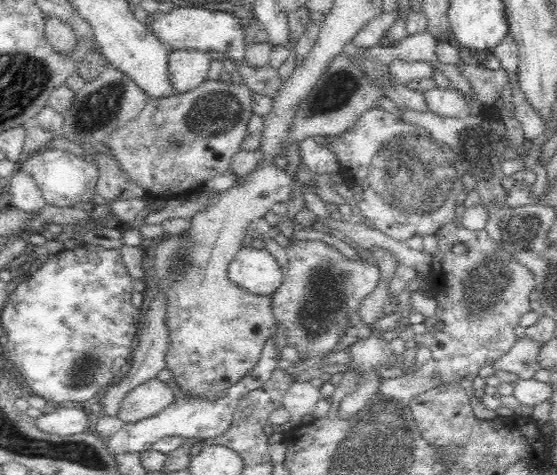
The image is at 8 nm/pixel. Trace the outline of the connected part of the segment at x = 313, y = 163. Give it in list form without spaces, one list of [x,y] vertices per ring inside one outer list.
[[[306,137],[298,143],[301,164],[317,174],[334,174],[340,169],[336,154],[315,141],[315,137]]]

